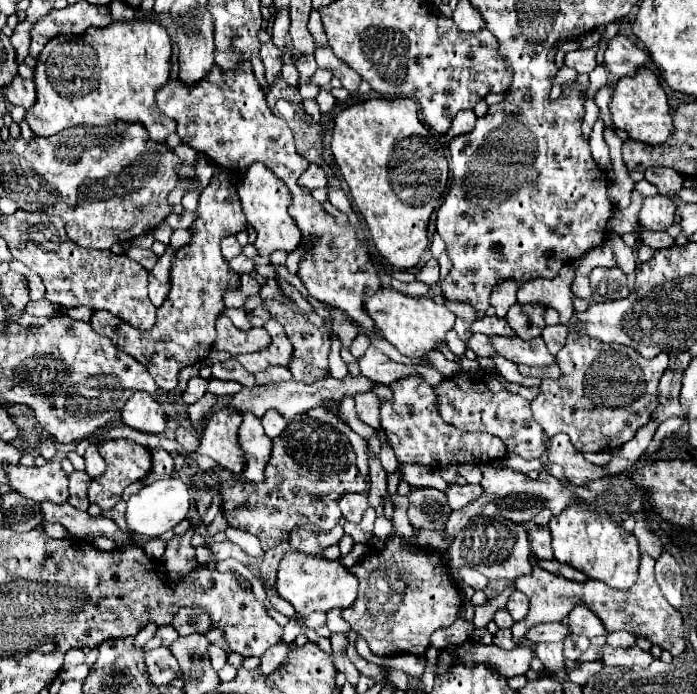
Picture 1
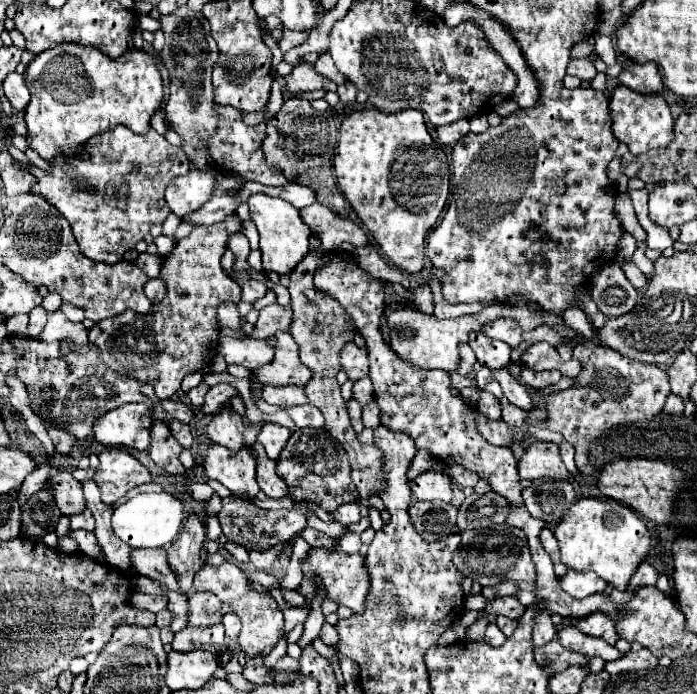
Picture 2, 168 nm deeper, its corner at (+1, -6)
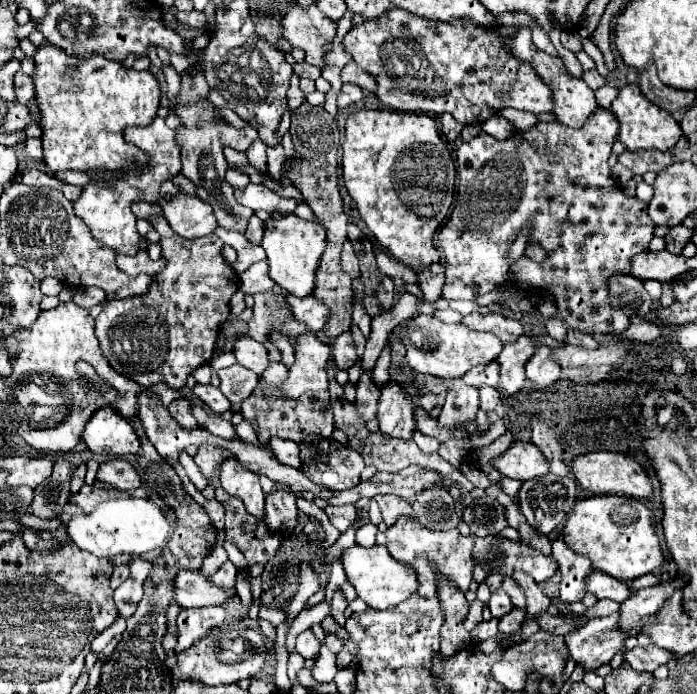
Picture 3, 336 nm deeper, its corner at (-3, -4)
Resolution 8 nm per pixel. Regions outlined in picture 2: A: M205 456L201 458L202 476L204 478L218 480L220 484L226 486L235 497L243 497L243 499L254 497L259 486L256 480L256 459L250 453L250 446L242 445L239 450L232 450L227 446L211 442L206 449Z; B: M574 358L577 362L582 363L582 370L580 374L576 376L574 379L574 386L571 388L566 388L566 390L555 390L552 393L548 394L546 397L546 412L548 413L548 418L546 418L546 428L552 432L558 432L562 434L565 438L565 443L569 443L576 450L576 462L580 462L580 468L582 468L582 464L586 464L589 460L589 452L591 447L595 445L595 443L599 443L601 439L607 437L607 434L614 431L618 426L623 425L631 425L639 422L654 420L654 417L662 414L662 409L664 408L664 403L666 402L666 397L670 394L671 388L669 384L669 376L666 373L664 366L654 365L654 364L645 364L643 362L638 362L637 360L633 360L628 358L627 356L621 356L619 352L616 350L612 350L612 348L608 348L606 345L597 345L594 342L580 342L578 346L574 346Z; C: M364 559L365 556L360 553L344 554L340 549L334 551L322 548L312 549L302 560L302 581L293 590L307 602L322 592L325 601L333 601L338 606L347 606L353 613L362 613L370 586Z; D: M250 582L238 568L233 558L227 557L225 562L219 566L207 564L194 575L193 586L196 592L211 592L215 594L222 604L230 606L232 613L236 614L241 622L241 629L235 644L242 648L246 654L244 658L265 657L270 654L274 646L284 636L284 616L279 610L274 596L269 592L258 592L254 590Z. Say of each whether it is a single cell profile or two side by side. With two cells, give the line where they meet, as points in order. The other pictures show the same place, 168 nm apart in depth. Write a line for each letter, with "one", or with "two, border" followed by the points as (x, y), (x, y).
A: one
B: one
C: one
D: one

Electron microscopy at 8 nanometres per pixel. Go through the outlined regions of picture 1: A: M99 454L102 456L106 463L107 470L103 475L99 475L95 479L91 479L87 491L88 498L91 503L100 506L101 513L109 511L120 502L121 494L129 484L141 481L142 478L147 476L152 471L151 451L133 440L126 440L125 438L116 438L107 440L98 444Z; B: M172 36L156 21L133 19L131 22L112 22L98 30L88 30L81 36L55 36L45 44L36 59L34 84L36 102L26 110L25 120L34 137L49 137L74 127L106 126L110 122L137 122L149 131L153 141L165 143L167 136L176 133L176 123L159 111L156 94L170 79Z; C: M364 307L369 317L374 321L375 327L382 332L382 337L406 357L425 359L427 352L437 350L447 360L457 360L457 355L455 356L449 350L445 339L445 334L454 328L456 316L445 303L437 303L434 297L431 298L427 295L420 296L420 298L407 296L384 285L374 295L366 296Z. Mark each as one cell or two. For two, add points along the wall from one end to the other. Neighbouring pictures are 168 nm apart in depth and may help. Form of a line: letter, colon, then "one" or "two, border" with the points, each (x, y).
A: one
B: one
C: one

